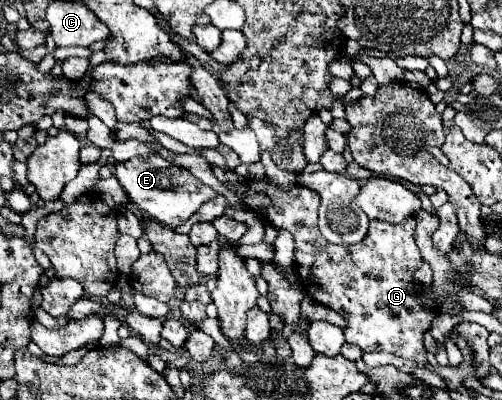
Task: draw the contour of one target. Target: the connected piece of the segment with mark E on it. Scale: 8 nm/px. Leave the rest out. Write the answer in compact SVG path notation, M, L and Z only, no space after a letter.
M151 154L147 158L133 158L127 162L119 162L113 168L115 168L115 176L121 182L131 204L135 204L143 212L147 212L153 220L167 224L171 228L177 228L183 222L187 222L189 216L193 212L197 212L203 202L217 196L215 190L211 190L209 186L199 182L189 170L173 166L171 162L167 162L161 156Z

